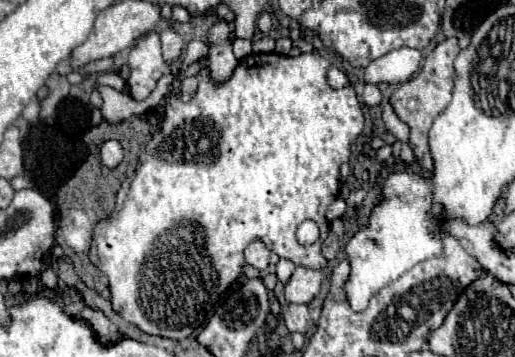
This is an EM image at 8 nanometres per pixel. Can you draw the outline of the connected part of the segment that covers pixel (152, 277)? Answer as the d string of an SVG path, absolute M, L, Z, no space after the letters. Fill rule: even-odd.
M317 52L301 54L295 58L281 56L281 54L249 54L241 60L235 74L225 84L215 86L209 80L207 70L201 70L197 94L189 102L183 102L179 98L179 94L169 96L171 102L167 102L167 106L165 106L167 114L165 114L163 130L151 138L151 142L145 148L145 154L139 156L137 172L133 175L135 178L128 178L122 183L116 197L115 212L111 212L107 218L99 220L93 230L93 248L95 248L93 260L95 260L97 268L109 278L111 304L117 314L121 314L127 322L135 324L137 328L141 328L147 334L163 336L163 338L171 338L171 340L185 340L197 328L203 328L207 324L207 320L213 316L213 306L219 300L219 296L243 272L243 264L245 264L243 250L253 240L265 242L265 246L269 250L279 254L279 258L287 258L287 260L295 262L295 266L305 266L305 268L315 268L315 270L327 268L327 260L321 256L321 244L329 234L329 222L325 218L325 210L339 194L339 166L349 160L351 144L361 136L363 122L365 122L363 108L357 100L353 86L343 86L339 90L329 86L329 82L327 82L329 66L331 66L329 60L319 56ZM303 220L313 220L321 230L319 240L311 246L299 246L295 240L295 230Z

